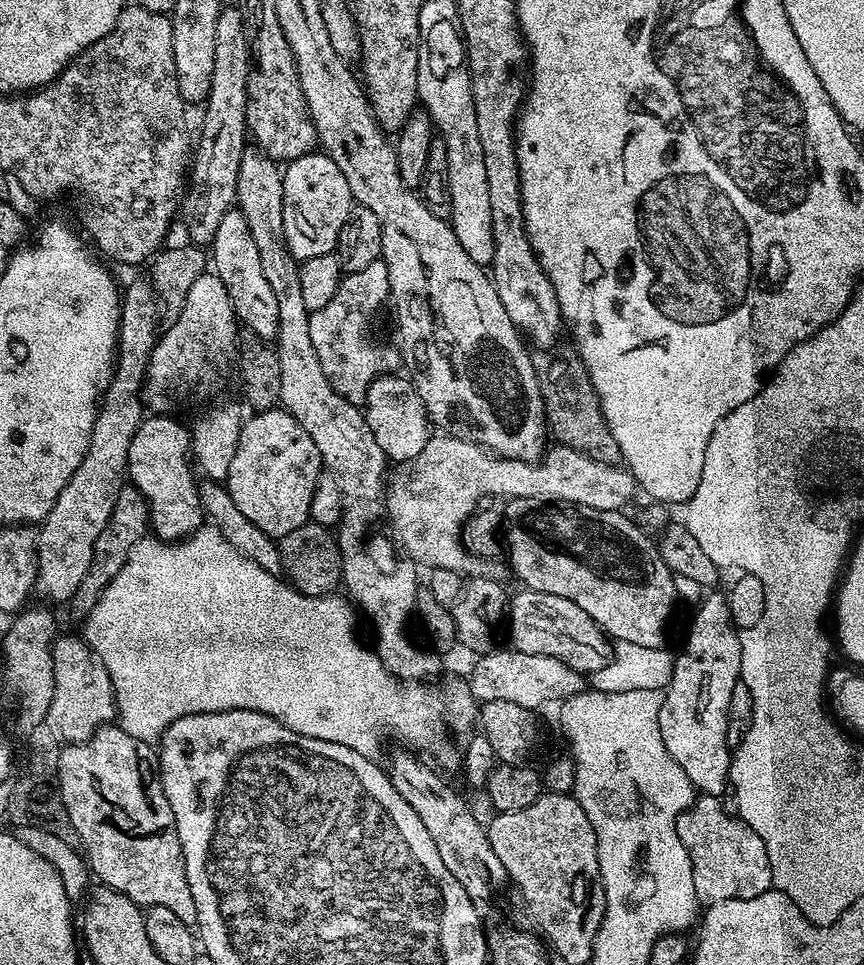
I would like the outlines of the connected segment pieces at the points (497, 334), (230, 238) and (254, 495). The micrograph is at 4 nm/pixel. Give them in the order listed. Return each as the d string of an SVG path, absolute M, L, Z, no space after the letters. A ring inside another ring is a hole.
M328 44L321 46L300 46L293 47L292 53L296 59L296 73L300 78L300 88L304 92L304 101L308 104L308 112L312 116L312 124L316 128L316 138L319 147L323 149L328 157L346 174L346 182L350 182L353 201L357 205L372 210L380 220L381 226L381 252L380 255L386 262L386 270L390 278L390 300L394 305L396 303L396 324L400 327L400 341L398 347L403 363L408 364L410 379L413 386L416 387L418 398L422 398L425 410L428 411L429 421L436 424L441 433L449 436L457 436L463 440L468 440L471 444L481 444L489 452L496 453L497 456L505 456L511 460L531 460L533 462L540 459L546 451L544 444L544 432L546 436L546 421L544 419L544 399L540 393L540 383L536 377L536 360L526 343L525 337L510 322L510 314L506 314L506 309L502 307L502 298L498 298L498 290L494 290L492 277L466 250L462 250L462 245L454 234L451 223L444 220L436 212L431 212L414 193L411 192L409 181L398 174L398 162L396 161L396 150L393 141L389 139L380 123L372 114L372 107L368 104L368 98L361 81L347 68L345 57L339 56L334 50L334 46Z
M239 210L227 212L222 222L218 222L218 230L210 241L210 260L211 263L212 260L216 263L214 273L226 288L235 319L247 331L258 334L269 342L275 341L278 334L278 302L274 299L274 290L270 290L270 282L266 282L265 272L262 271L262 258L254 243L254 234L250 234L250 226L246 226L246 218Z
M286 411L256 412L240 427L233 462L226 481L235 506L259 530L273 538L309 523L310 500L322 471L314 438Z

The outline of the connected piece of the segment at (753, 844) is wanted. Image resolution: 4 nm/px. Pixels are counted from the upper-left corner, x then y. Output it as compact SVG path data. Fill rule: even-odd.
M699 795L688 809L678 816L675 829L679 841L686 848L691 862L691 877L694 880L694 892L699 905L708 907L718 902L737 900L738 898L756 898L759 894L771 891L772 867L765 843L752 827L738 816L730 816L723 808L717 795Z

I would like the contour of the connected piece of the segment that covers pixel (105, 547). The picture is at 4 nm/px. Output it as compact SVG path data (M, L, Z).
M126 486L118 494L118 502L114 502L112 517L108 523L108 530L98 534L98 542L94 546L94 558L86 578L78 586L78 590L72 595L70 604L80 611L80 614L87 614L92 611L92 607L98 602L98 598L110 586L110 582L122 570L130 550L140 540L149 535L150 525L148 522L148 504L144 501L144 496L138 489Z

